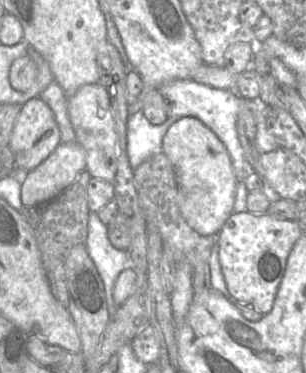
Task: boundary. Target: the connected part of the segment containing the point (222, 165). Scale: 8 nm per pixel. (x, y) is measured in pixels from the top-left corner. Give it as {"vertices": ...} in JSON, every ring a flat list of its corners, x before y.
{"vertices":[[186,116,169,127,163,138,162,150,175,170,178,185,178,204,183,218,198,234,217,237,222,226,234,213,233,207,238,183,225,146,202,121,195,117]]}

